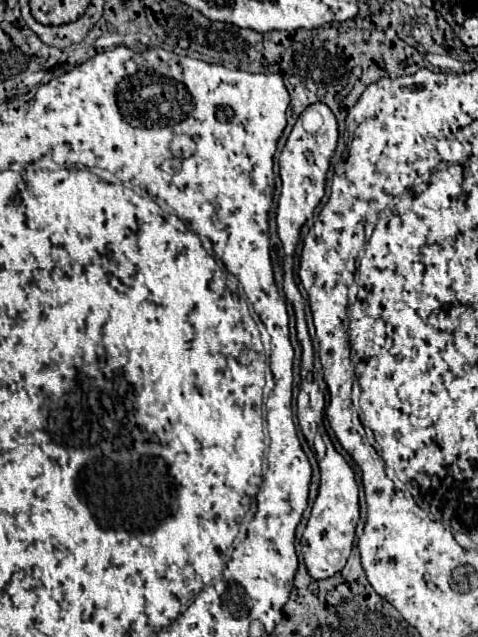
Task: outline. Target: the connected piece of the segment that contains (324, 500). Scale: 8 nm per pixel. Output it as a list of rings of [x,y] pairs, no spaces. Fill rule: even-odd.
[[[323,435],[323,441],[327,445],[327,453],[319,461],[321,467],[319,495],[313,503],[311,517],[307,521],[307,529],[303,531],[303,539],[301,539],[303,561],[313,579],[327,579],[345,567],[355,541],[355,527],[359,521],[359,499],[357,499],[357,483],[353,469],[335,451],[327,435]]]

